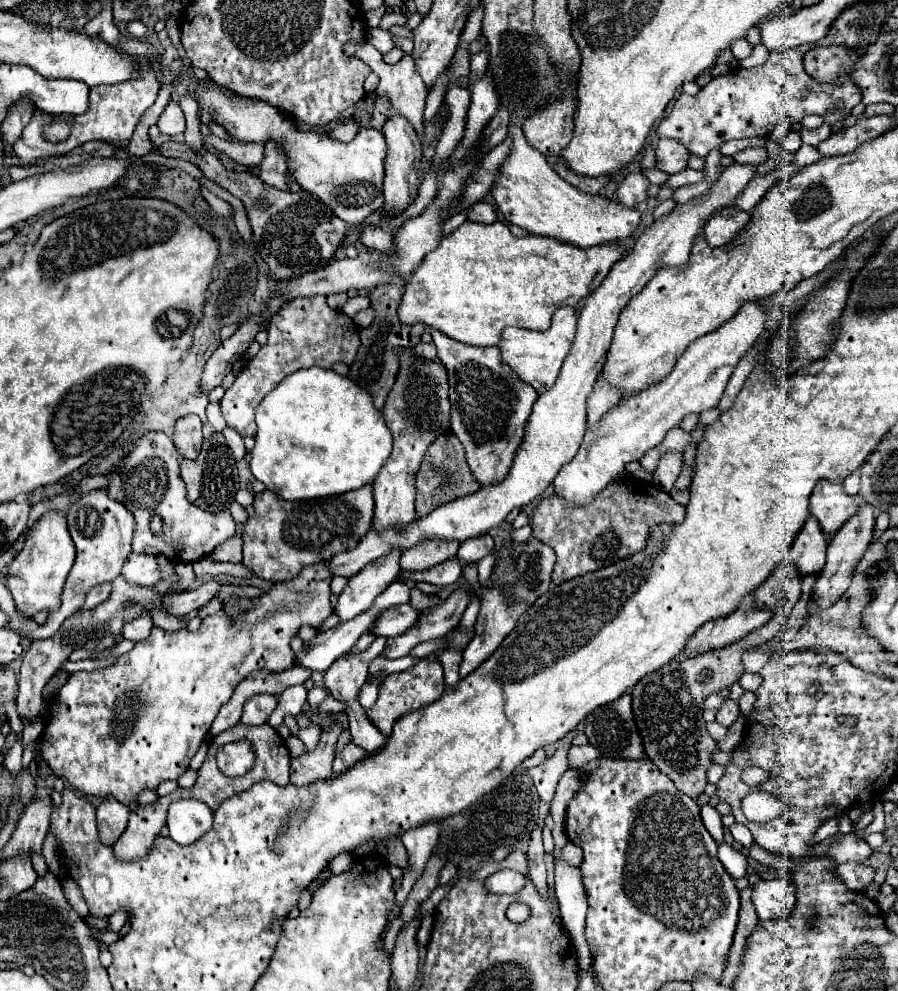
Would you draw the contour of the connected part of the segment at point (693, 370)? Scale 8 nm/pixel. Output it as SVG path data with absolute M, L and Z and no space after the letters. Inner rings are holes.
M748 301L720 329L696 339L662 381L650 385L636 395L626 397L600 421L600 427L596 431L584 435L576 457L556 475L554 493L564 497L572 505L584 505L592 501L608 483L618 479L626 463L638 461L650 449L658 447L664 435L672 427L678 427L678 423L686 415L702 413L716 407L722 399L724 387L728 385L736 363L748 353L748 349L754 347L764 329L766 311L756 301Z

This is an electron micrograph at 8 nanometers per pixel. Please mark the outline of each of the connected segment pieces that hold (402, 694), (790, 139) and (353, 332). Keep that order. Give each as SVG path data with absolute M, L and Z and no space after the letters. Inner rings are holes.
M442 649L436 651L436 653L432 653L426 659L420 659L414 667L410 667L410 669L406 669L402 673L388 675L380 683L380 687L378 687L378 699L376 699L376 703L370 709L366 709L366 717L378 727L378 731L384 737L388 737L392 733L394 723L404 713L416 711L416 709L420 709L424 705L430 705L430 703L434 703L436 699L442 697L442 693L444 693L444 677L442 677L442 665L438 661L440 653L442 653Z
M788 131L788 133L780 139L780 147L782 147L784 153L796 153L796 151L800 149L800 145L802 145L802 139L800 139L800 135L794 133L794 131Z
M324 295L314 297L300 297L292 299L280 313L270 319L268 325L268 341L260 347L256 357L248 363L248 367L234 379L232 387L226 389L222 397L222 415L228 427L234 427L240 435L256 435L254 411L260 401L276 389L276 385L294 371L308 369L308 367L322 367L330 369L334 363L342 361L352 365L356 357L356 349L360 347L360 337L354 321L346 317L342 311L330 309Z

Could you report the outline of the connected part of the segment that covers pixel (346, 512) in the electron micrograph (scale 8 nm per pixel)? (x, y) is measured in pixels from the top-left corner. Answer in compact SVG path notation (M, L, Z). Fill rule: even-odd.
M372 485L340 497L320 497L316 501L282 501L272 491L256 493L254 517L244 527L242 563L258 577L270 581L290 581L304 567L328 561L340 551L350 551L368 533L374 517Z

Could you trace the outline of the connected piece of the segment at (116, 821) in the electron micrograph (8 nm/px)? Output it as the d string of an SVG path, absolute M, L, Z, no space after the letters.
M114 797L104 799L98 805L98 835L104 845L114 845L128 825L130 809Z

